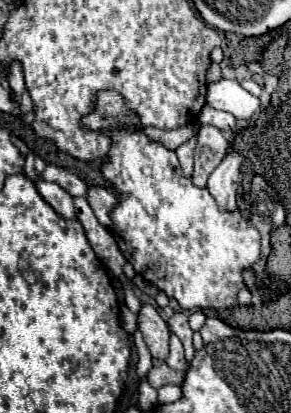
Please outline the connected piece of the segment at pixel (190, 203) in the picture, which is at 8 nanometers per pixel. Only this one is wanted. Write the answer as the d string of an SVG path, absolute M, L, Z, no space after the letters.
M102 91L96 99L96 111L86 115L82 121L90 129L100 127L118 127L112 133L112 145L108 151L108 163L102 165L102 175L112 183L118 191L120 205L112 211L112 235L118 239L118 247L124 253L126 261L130 261L138 275L164 291L170 299L176 299L184 311L194 309L228 309L236 307L236 293L244 289L242 271L250 269L254 261L260 259L260 235L248 219L242 219L238 211L222 213L218 211L208 189L198 189L190 183L188 177L182 175L178 157L174 151L166 151L166 147L158 143L150 143L146 135L142 135L142 125L136 115L128 111L122 97L114 91Z

